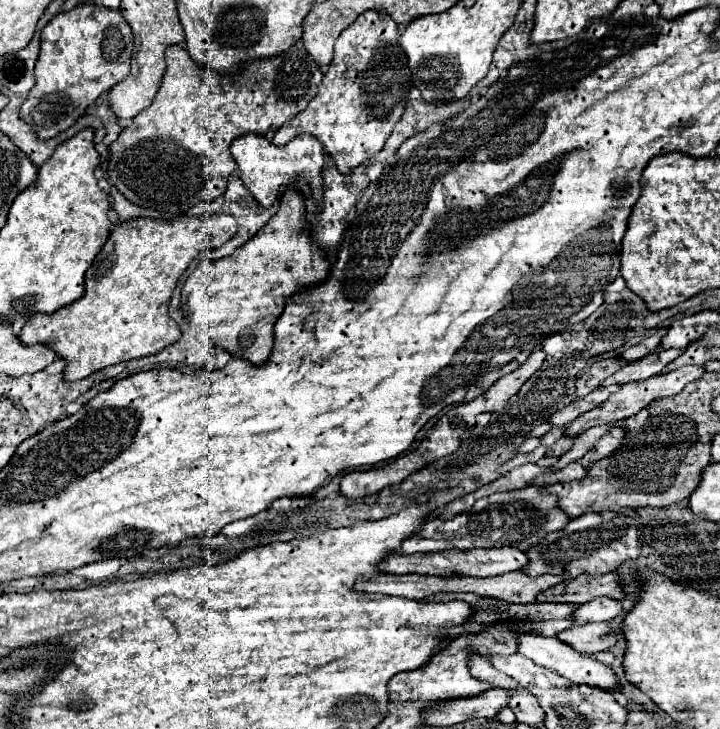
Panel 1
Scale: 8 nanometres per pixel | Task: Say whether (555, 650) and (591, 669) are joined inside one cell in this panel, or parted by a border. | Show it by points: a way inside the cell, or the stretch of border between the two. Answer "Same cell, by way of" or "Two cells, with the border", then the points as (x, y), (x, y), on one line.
Same cell, by way of (565, 656)

